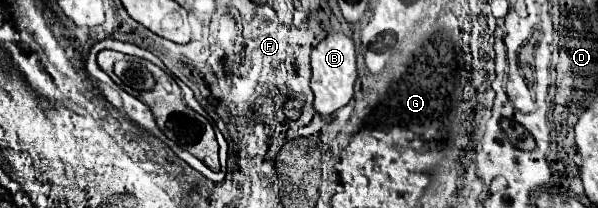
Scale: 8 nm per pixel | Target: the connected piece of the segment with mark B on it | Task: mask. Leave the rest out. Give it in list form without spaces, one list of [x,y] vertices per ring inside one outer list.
[[[331,32],[327,34],[311,52],[311,90],[315,94],[315,110],[321,116],[329,116],[335,110],[343,108],[349,104],[349,100],[353,98],[353,84],[357,80],[357,66],[355,66],[355,44],[349,36],[345,36],[343,32]]]

